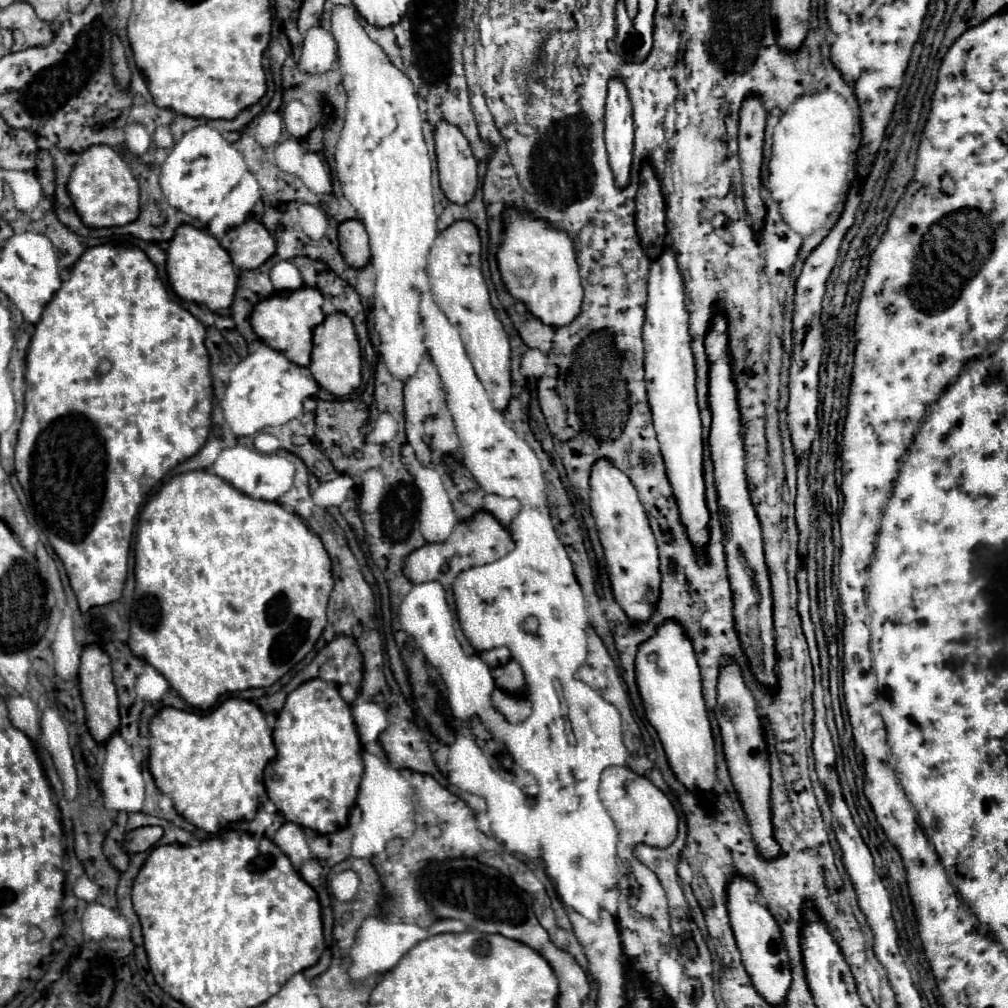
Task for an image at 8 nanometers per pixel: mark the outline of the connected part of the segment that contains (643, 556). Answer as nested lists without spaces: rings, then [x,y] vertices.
[[[598,460],[592,466],[590,508],[598,526],[600,542],[604,546],[604,558],[614,598],[626,612],[628,620],[638,626],[650,620],[650,614],[658,604],[658,590],[662,582],[662,574],[658,568],[660,560],[658,560],[656,540],[648,524],[648,516],[638,500],[634,484],[608,460]]]

